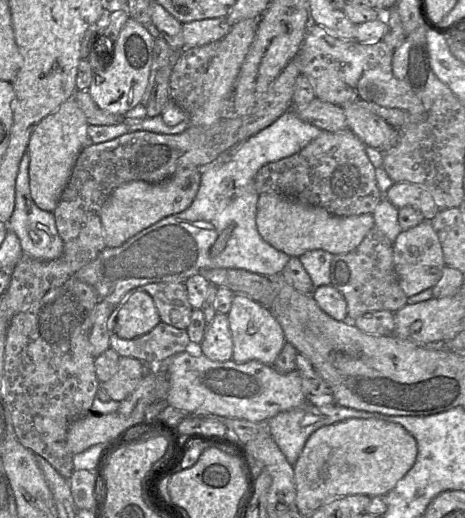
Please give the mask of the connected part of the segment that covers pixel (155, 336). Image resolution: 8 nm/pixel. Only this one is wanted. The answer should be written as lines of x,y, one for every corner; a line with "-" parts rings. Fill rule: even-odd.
161,321
150,332
138,338
124,340
108,330
110,348
120,357
132,357
147,366
165,363
172,356
191,349
185,329
177,329

